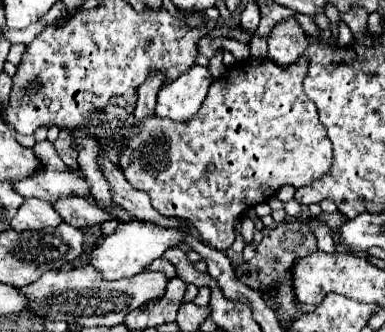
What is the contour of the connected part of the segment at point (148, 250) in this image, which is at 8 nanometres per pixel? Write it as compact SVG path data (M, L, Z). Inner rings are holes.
M128 221L120 223L116 231L108 237L98 237L96 247L90 251L90 263L102 271L104 279L122 279L122 277L134 277L142 273L154 259L160 259L164 251L178 247L184 241L184 235L180 229L174 227L160 227L148 221Z

